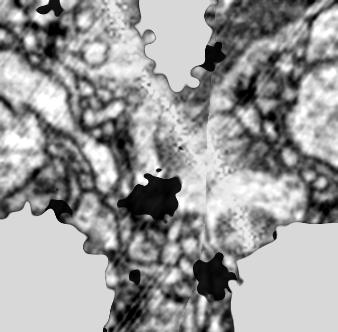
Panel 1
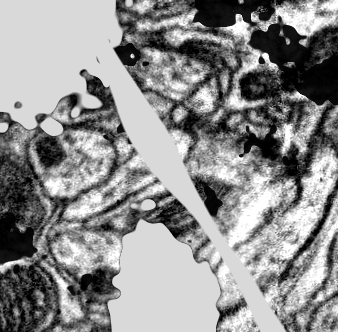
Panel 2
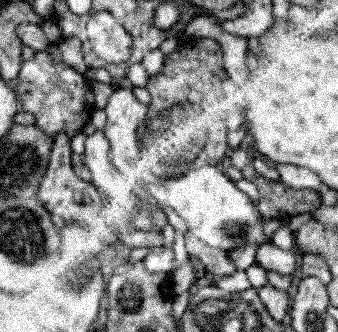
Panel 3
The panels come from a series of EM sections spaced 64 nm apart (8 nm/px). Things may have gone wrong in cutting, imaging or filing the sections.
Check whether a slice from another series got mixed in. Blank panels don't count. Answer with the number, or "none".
2

